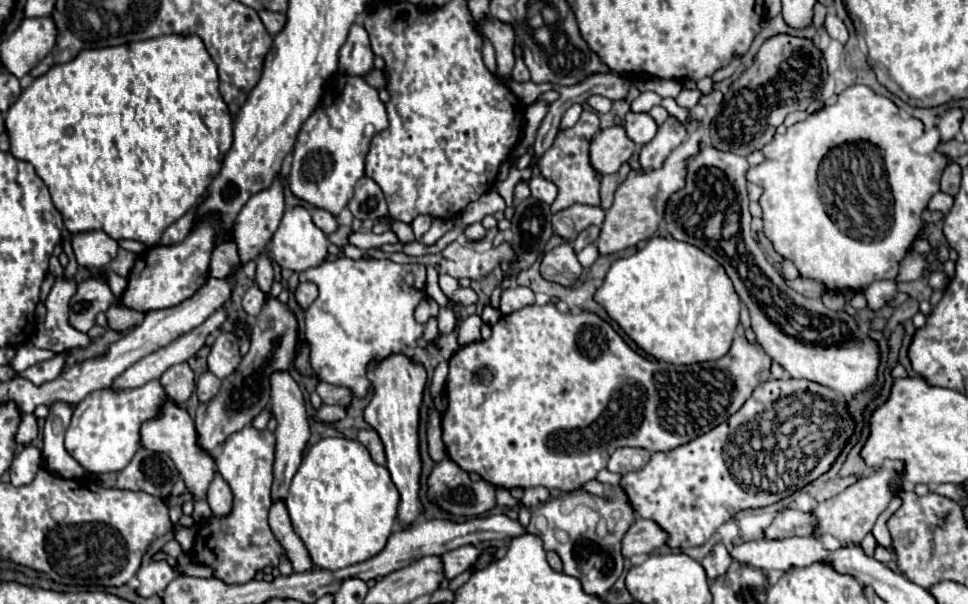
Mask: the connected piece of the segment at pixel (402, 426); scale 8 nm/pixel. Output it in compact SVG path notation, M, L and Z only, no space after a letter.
M390 355L380 365L370 367L368 377L376 389L376 395L372 397L368 409L364 411L364 419L376 429L376 433L380 435L384 443L386 459L388 459L386 467L402 497L398 519L402 525L412 525L424 511L422 501L418 499L420 473L422 473L422 459L420 459L420 447L418 447L418 425L420 425L422 395L426 387L426 371L422 365L410 363L410 359L404 355Z

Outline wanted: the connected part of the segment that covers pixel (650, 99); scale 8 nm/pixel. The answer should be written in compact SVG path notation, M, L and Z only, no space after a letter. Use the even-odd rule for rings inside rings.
M646 91L646 93L640 93L638 95L638 99L634 99L632 101L632 105L630 105L630 109L632 111L650 111L654 105L658 105L662 101L662 97L658 97L658 93L654 93L654 91Z

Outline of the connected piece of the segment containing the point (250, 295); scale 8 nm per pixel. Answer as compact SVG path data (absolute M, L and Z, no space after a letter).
M252 285L252 287L246 291L244 299L242 299L242 307L244 307L244 311L246 311L250 317L256 317L256 315L260 313L262 305L264 305L264 293L262 293L256 285Z

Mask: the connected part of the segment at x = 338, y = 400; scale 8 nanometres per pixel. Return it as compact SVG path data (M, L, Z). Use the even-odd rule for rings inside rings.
M324 381L316 383L316 393L320 395L322 403L326 403L326 405L348 407L350 401L352 401L352 393L348 389L336 387L336 385L330 385L330 383L324 383Z

